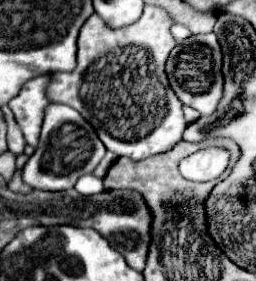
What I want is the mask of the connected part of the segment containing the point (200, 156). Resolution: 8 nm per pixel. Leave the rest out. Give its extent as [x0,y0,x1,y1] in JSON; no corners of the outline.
[179,147,229,181]

